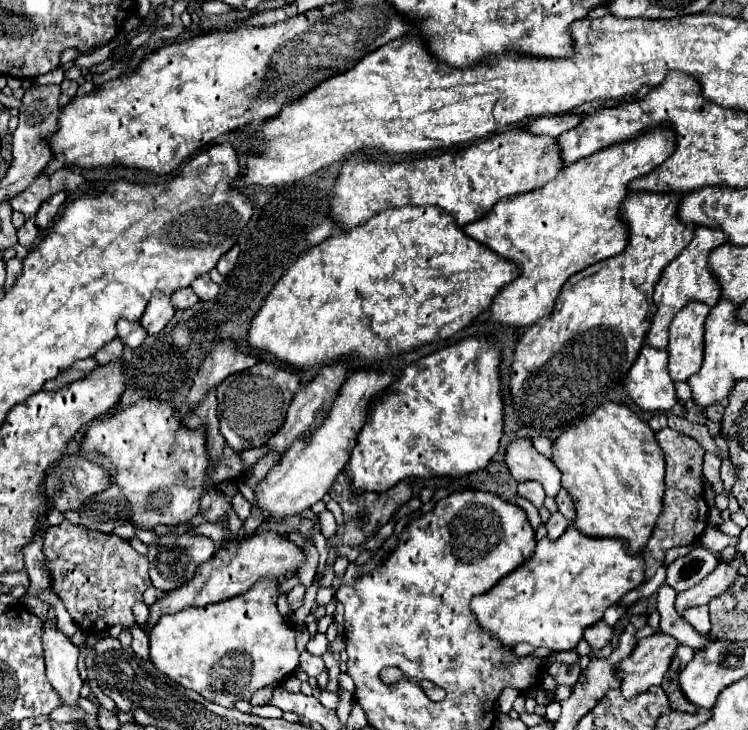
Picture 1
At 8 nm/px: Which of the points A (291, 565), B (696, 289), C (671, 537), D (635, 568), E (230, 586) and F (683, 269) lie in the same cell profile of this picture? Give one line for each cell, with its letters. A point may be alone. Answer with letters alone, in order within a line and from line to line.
A E
B F
C
D

